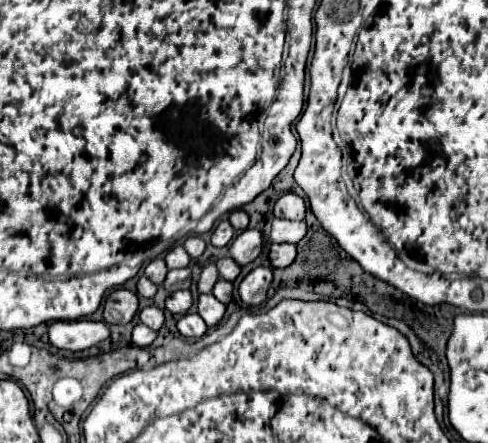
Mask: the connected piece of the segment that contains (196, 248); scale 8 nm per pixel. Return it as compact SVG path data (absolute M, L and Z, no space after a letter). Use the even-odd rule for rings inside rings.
M189 236L183 246L185 246L185 250L187 250L187 254L191 258L199 258L203 254L203 250L205 250L205 242L199 236Z

